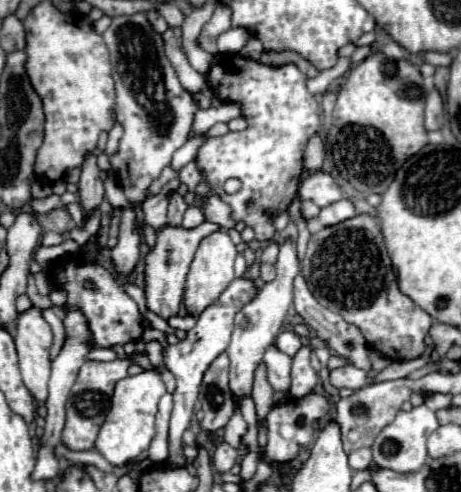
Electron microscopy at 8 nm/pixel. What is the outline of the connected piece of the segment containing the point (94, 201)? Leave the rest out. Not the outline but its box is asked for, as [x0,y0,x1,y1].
[80,153,104,211]

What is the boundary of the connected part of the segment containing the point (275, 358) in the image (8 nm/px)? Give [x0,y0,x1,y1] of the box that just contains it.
[264,345,292,391]

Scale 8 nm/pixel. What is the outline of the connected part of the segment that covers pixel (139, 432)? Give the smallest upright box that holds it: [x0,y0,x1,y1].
[94,371,166,467]

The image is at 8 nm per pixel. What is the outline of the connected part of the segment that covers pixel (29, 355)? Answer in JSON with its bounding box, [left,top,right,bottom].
[14,307,52,401]

